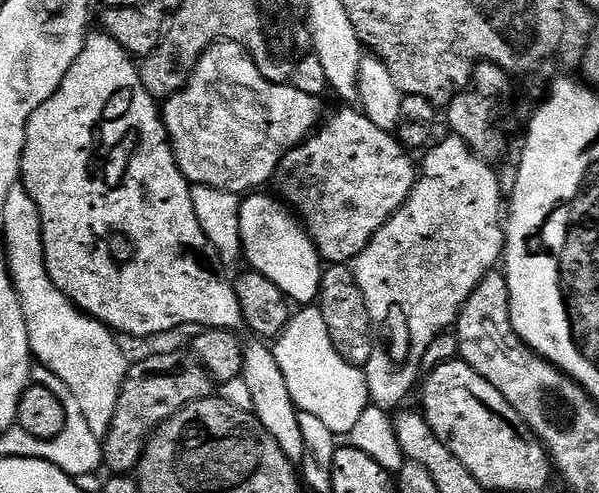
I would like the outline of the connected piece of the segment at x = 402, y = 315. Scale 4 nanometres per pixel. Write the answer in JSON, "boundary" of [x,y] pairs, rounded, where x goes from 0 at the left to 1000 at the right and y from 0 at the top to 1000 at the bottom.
{"boundary":[[[746,272],[746,278],[731,292],[731,288],[721,290],[718,298],[711,302],[706,333],[703,325],[703,339],[698,343],[693,375],[689,385],[683,394],[683,402],[671,418],[658,430],[658,434],[648,442],[646,448],[636,458],[636,467],[629,467],[629,475],[616,489],[613,503],[599,519],[593,521],[589,529],[589,550],[593,554],[593,568],[596,580],[603,580],[603,596],[609,596],[609,621],[616,629],[619,639],[619,661],[623,667],[623,688],[626,694],[626,708],[623,718],[616,726],[616,734],[609,742],[613,757],[613,781],[616,783],[616,799],[619,801],[619,819],[626,824],[614,824],[609,838],[603,840],[601,850],[589,864],[583,897],[588,907],[596,909],[599,915],[613,921],[613,925],[623,929],[629,941],[651,959],[664,959],[673,949],[676,939],[676,927],[673,915],[668,909],[668,899],[663,897],[663,884],[659,876],[658,854],[654,846],[636,828],[626,828],[629,819],[634,819],[639,828],[659,828],[664,830],[673,809],[684,799],[686,793],[694,793],[696,773],[701,769],[699,744],[705,742],[708,757],[721,755],[730,740],[741,738],[746,732],[758,730],[765,724],[766,716],[766,690],[761,675],[738,677],[746,663],[758,659],[766,645],[768,629],[776,621],[780,606],[790,596],[790,588],[796,588],[796,580],[806,566],[818,556],[828,542],[826,535],[835,533],[836,521],[843,511],[843,389],[833,383],[833,365],[826,359],[826,349],[815,327],[806,325],[801,316],[793,314],[788,308],[778,288],[770,278],[758,272]]]}

